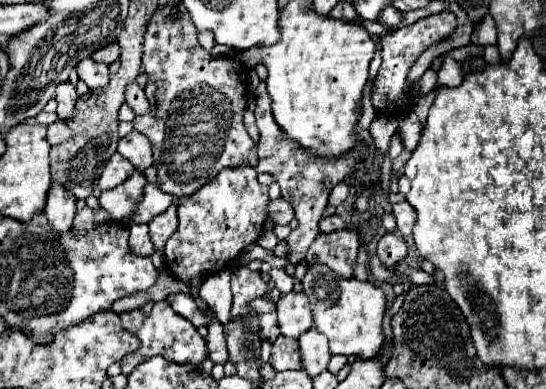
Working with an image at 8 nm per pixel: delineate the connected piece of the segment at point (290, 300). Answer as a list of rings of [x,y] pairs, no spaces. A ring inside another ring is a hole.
[[[290,291],[282,295],[276,307],[278,307],[278,325],[282,335],[296,339],[306,329],[312,327],[310,303],[306,301],[306,295],[302,291]]]

